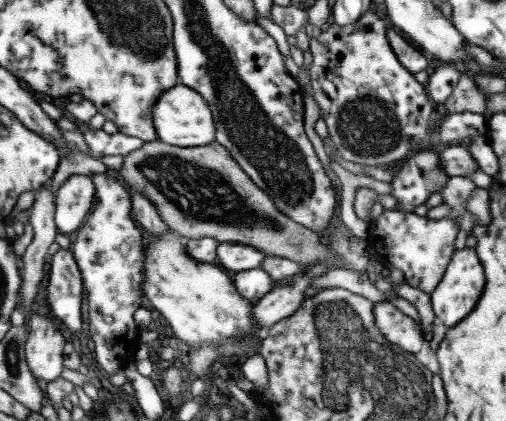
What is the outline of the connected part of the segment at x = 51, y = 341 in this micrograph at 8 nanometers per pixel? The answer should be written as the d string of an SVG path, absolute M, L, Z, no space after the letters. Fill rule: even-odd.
M34 313L28 319L30 339L26 343L26 363L30 377L42 379L46 383L54 383L64 375L64 353L66 353L66 337L58 331L56 323L44 315Z

